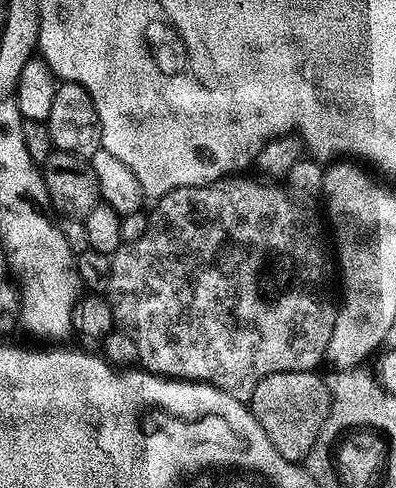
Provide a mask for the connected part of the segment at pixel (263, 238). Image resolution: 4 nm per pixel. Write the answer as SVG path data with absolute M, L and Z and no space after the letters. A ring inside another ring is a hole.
M228 176L212 182L209 186L177 188L154 203L155 211L150 211L145 232L135 242L119 247L111 259L111 280L105 295L111 304L118 329L133 336L137 344L138 365L142 369L185 382L202 382L215 386L221 392L233 396L238 402L250 403L253 388L265 380L265 376L277 372L318 371L319 365L327 358L329 340L337 320L337 262L333 257L333 246L329 241L329 230L325 218L311 206L302 206L300 199L290 189L274 181L247 176Z

